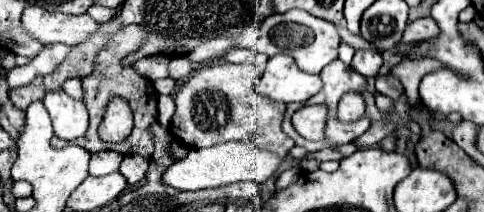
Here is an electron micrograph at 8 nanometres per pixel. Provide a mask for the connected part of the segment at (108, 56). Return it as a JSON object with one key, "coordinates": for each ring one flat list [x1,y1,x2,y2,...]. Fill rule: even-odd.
{"coordinates":[[136,24,118,30,118,32,114,34,114,38,108,40,108,44,106,44,106,46,100,50,100,54,96,56,96,68,94,68,94,72,92,72,90,76,82,78,84,104,86,104,86,108,88,108,88,112,90,112,90,126,88,126,88,132,86,132,82,138,76,138,76,140,72,142,54,136,54,138,52,138,52,146,54,146,54,148,64,148,64,146,68,146,68,144,75,144,76,146,86,148,88,152,114,150,114,152,118,152,118,154,140,154,140,156,144,156,144,158,150,158,150,156,152,156,152,152,154,152,154,140,152,140,148,128,150,128,150,124,156,120,156,100,158,100,158,94,156,94,152,82,146,80,144,76,140,76,132,66,122,66,122,60,124,60,128,54,136,52,136,50,142,46,144,40,146,40,146,32,142,30,142,26,136,26],[114,94,126,98,128,104,130,104,130,108,132,108,132,114,134,114,134,130,132,130,132,134,130,134,124,142,120,142,120,144,110,144,110,142,100,140,100,138,98,138,98,132,96,132,96,130,98,130,98,124,100,124,100,120,102,120,102,116,104,116,106,104,108,104,108,100,110,100]]}

